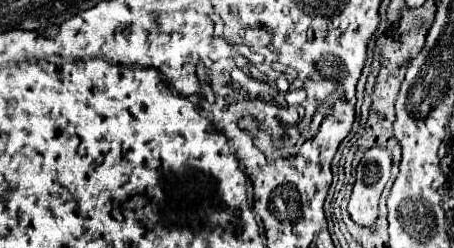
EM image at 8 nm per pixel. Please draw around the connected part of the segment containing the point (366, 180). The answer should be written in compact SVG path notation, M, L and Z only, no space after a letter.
M368 148L356 168L356 184L348 204L352 220L360 226L372 226L378 216L378 198L390 178L392 154L386 148Z

